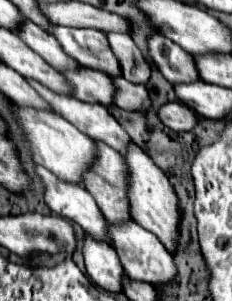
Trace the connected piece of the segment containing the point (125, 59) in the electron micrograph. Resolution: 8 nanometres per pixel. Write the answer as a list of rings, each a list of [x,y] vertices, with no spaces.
[[[106,32],[110,48],[118,58],[122,76],[134,84],[144,84],[150,78],[150,64],[144,60],[142,52],[132,42],[130,34],[124,32]]]

